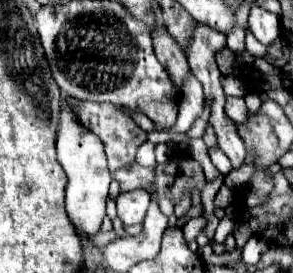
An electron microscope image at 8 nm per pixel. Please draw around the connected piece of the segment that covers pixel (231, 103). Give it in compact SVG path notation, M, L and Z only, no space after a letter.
M226 98L226 114L236 122L246 122L248 120L248 108L244 104L244 98Z

